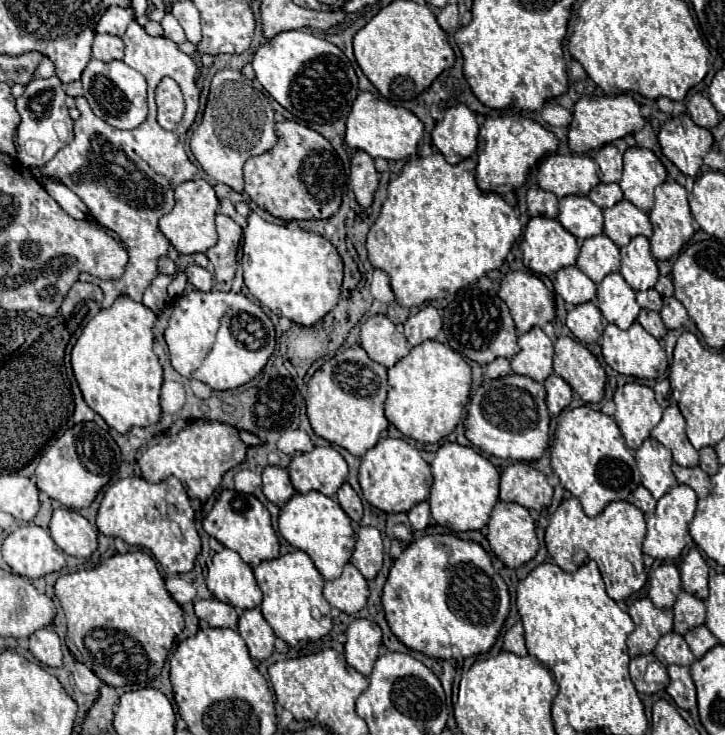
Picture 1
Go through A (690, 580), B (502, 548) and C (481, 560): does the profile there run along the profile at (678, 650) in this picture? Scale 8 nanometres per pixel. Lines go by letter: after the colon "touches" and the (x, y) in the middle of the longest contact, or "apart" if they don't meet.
A: apart
B: apart
C: apart

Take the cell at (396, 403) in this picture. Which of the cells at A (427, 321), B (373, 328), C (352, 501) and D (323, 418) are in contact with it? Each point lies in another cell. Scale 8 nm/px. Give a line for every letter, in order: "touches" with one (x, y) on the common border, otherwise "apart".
A: touches (425, 341)
B: touches (400, 359)
C: apart
D: touches (386, 398)

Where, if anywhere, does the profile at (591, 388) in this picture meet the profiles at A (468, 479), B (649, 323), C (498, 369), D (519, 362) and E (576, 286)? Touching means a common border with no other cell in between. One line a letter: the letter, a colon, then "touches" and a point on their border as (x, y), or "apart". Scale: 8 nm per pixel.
A: apart
B: apart
C: apart
D: touches (552, 357)
E: apart

